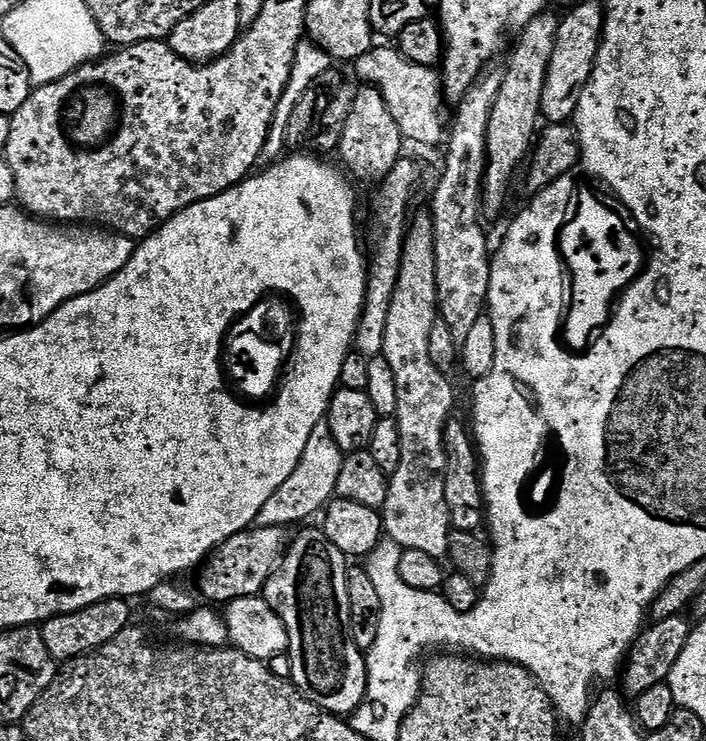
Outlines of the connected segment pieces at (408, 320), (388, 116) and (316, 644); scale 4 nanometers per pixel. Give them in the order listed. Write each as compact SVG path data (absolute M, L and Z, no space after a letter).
M413 215L406 229L404 237L404 249L402 250L402 262L400 263L400 273L398 274L398 286L394 290L394 302L390 302L390 319L386 322L386 342L384 343L383 356L386 362L390 362L390 366L394 370L394 382L398 382L398 410L395 419L398 426L402 430L402 462L398 466L398 470L388 481L388 497L382 509L383 531L386 533L387 539L393 540L395 544L400 545L401 549L409 548L410 550L422 550L422 554L430 554L437 558L444 558L448 555L448 547L450 546L450 538L454 531L450 522L450 510L446 510L446 482L444 475L448 469L448 459L446 458L446 446L444 445L444 431L448 425L448 421L453 419L454 412L452 407L456 404L456 396L452 393L452 384L447 375L438 367L434 366L434 361L430 358L430 334L434 328L434 324L438 319L438 286L436 285L436 227L432 225L431 215L424 216Z
M368 86L363 90L365 92L361 91L357 95L350 118L346 120L346 130L340 139L338 156L344 159L343 167L353 177L356 175L364 180L380 182L390 174L390 170L394 170L394 166L402 158L402 152L400 152L402 137L398 122L388 109L379 88Z
M319 527L307 528L303 529L305 532L297 540L295 537L289 543L279 568L268 579L262 595L280 615L288 631L287 656L293 663L291 683L322 711L348 718L368 694L368 662L365 653L354 646L354 638L350 634L350 594L346 594L346 574L350 560Z

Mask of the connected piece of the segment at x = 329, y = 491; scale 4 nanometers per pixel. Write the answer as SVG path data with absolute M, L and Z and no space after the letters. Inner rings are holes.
M327 422L314 426L314 434L310 434L310 442L306 442L306 450L302 454L294 474L290 474L290 478L286 478L286 482L282 482L282 486L278 486L278 490L274 490L274 494L270 494L270 502L266 502L266 506L262 506L255 527L288 528L293 526L292 524L301 523L300 525L303 525L308 522L303 522L303 520L310 519L315 512L323 513L333 497L336 496L338 474L342 474L342 462L345 455L346 453L338 446L338 442L334 442L334 434L330 432L330 426Z

